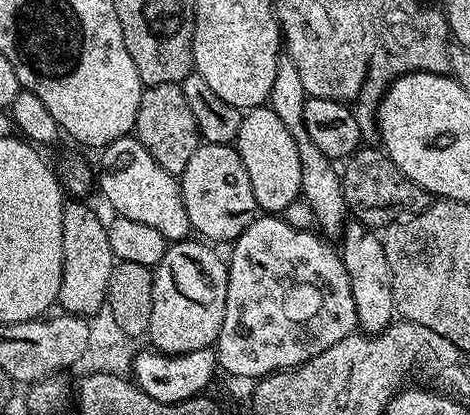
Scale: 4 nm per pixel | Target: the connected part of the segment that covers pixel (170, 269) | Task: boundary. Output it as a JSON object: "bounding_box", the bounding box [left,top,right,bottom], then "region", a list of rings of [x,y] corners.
{"bounding_box":[148,237,228,355],"region":[[[187,237],[171,242],[158,266],[153,268],[152,317],[148,332],[153,350],[163,351],[165,355],[183,355],[217,344],[228,297],[228,263],[213,250],[217,251],[209,242]]]}

